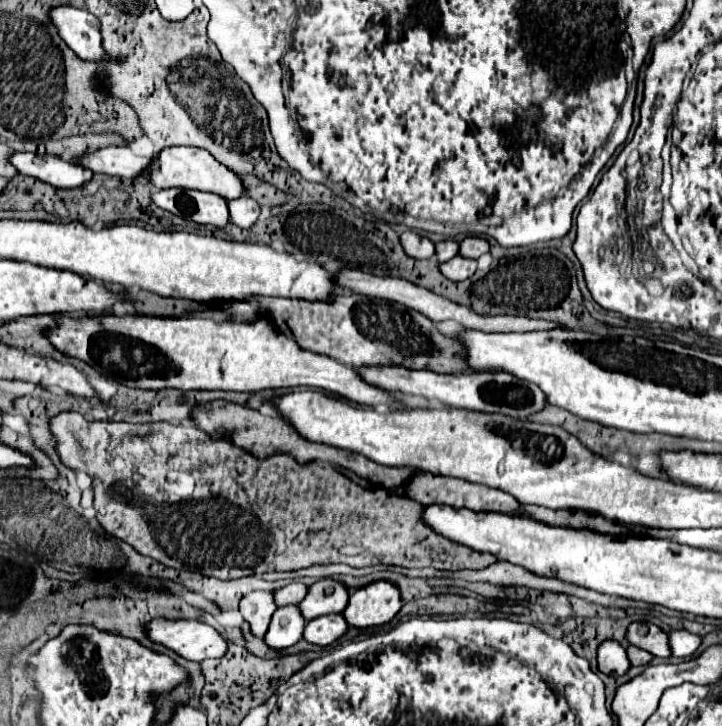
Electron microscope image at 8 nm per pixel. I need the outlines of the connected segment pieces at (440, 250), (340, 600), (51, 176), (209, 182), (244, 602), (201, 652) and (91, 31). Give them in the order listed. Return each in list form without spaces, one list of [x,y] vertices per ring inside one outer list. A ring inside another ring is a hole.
[[[457,240],[437,242],[437,244],[435,244],[435,254],[437,254],[437,260],[443,264],[443,262],[447,262],[447,260],[451,260],[453,256],[459,254],[459,242],[457,242]]]
[[[323,578],[323,580],[317,580],[309,588],[309,592],[303,598],[303,602],[299,604],[299,608],[301,608],[301,614],[305,620],[313,620],[323,614],[343,612],[347,602],[349,602],[347,588],[333,578]]]
[[[33,152],[13,154],[11,164],[19,170],[19,174],[39,178],[41,182],[47,182],[61,190],[85,186],[93,178],[93,172],[89,168],[51,154],[43,154],[43,156]]]
[[[171,146],[171,148],[161,150],[161,154],[157,154],[153,158],[153,166],[149,166],[149,170],[143,176],[147,178],[149,184],[155,184],[161,190],[173,188],[173,186],[175,188],[193,188],[193,190],[201,190],[201,192],[215,192],[215,194],[223,196],[225,200],[245,196],[245,186],[243,186],[243,180],[239,178],[239,174],[229,170],[219,160],[215,160],[207,150],[195,148],[195,146]]]
[[[249,592],[239,602],[239,612],[243,618],[251,624],[251,632],[255,636],[265,636],[269,618],[277,610],[277,604],[273,602],[273,592]]]
[[[157,618],[149,622],[147,626],[149,638],[153,642],[159,642],[171,650],[175,650],[179,656],[195,662],[203,662],[205,658],[221,658],[227,654],[227,640],[209,624],[199,622],[199,620],[163,620]]]
[[[55,6],[49,10],[49,20],[57,28],[61,40],[81,58],[81,60],[103,60],[99,22],[93,14],[73,6]]]

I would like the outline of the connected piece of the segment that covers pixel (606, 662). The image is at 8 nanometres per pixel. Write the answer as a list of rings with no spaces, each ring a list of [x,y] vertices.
[[[605,640],[599,644],[597,662],[599,662],[599,670],[603,674],[621,676],[629,670],[629,660],[627,660],[625,648],[615,640]]]

